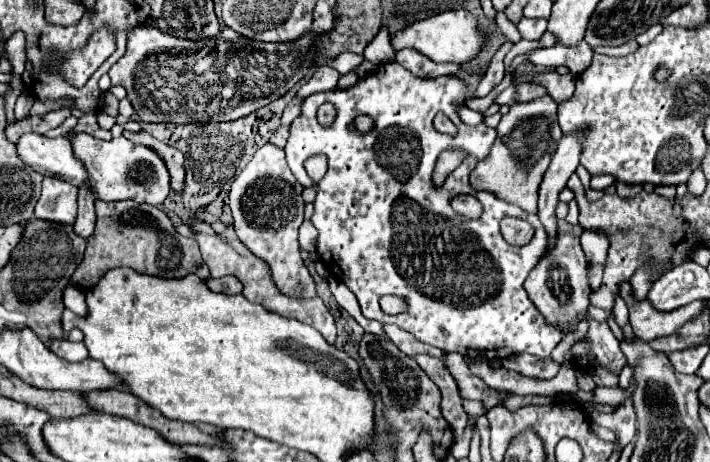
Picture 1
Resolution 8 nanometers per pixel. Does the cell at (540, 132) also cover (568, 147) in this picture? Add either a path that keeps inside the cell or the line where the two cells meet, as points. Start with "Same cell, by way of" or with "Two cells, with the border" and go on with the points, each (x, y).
Two cells, with the border (537, 215), (538, 193), (541, 182), (551, 163), (551, 158), (559, 145), (559, 140), (564, 135)

